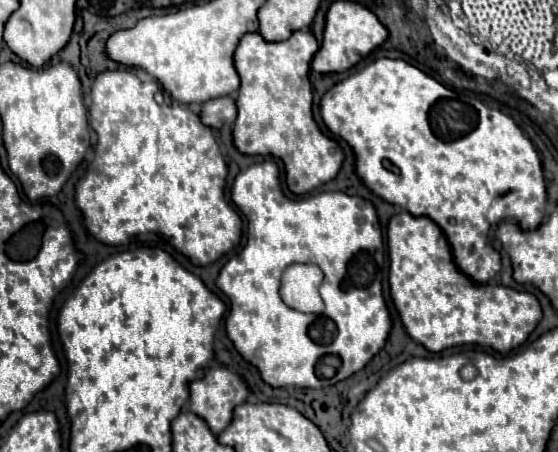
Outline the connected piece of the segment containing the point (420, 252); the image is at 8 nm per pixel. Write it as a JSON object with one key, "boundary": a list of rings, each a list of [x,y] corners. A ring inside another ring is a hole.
{"boundary":[[[407,211],[395,213],[387,225],[389,247],[389,289],[393,305],[403,321],[409,337],[419,341],[427,351],[439,353],[455,345],[481,345],[499,353],[509,353],[521,347],[541,319],[541,307],[535,295],[527,291],[515,291],[503,285],[475,285],[463,275],[451,257],[451,249],[445,233],[429,217],[413,217]]]}

